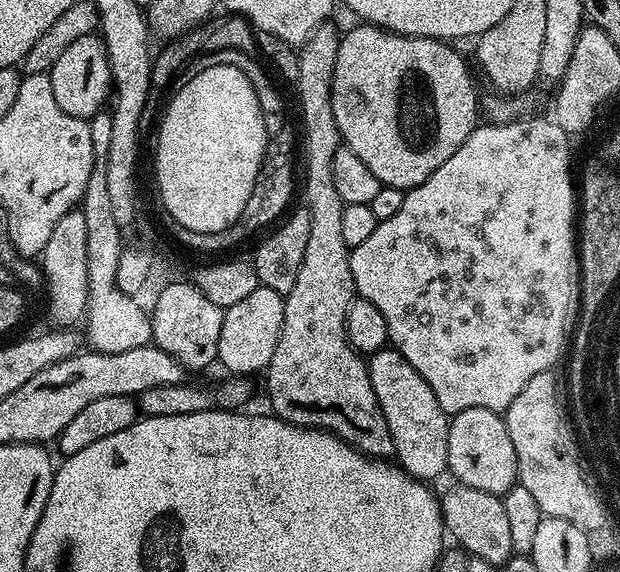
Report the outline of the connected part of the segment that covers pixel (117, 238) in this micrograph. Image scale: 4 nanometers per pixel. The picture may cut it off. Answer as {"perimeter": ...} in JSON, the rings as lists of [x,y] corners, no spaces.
{"perimeter":[[[100,113],[90,120],[91,140],[95,150],[95,164],[89,173],[89,185],[85,185],[85,193],[81,200],[81,210],[85,213],[85,225],[89,225],[89,297],[87,298],[87,335],[91,338],[90,346],[105,353],[125,353],[125,349],[146,347],[152,342],[151,316],[138,302],[136,296],[126,295],[117,283],[117,265],[121,261],[121,253],[125,249],[124,232],[119,230],[116,219],[113,217],[111,198],[109,198],[109,180],[106,173],[107,158],[109,157],[109,141],[113,134],[113,121],[110,114]]]}

